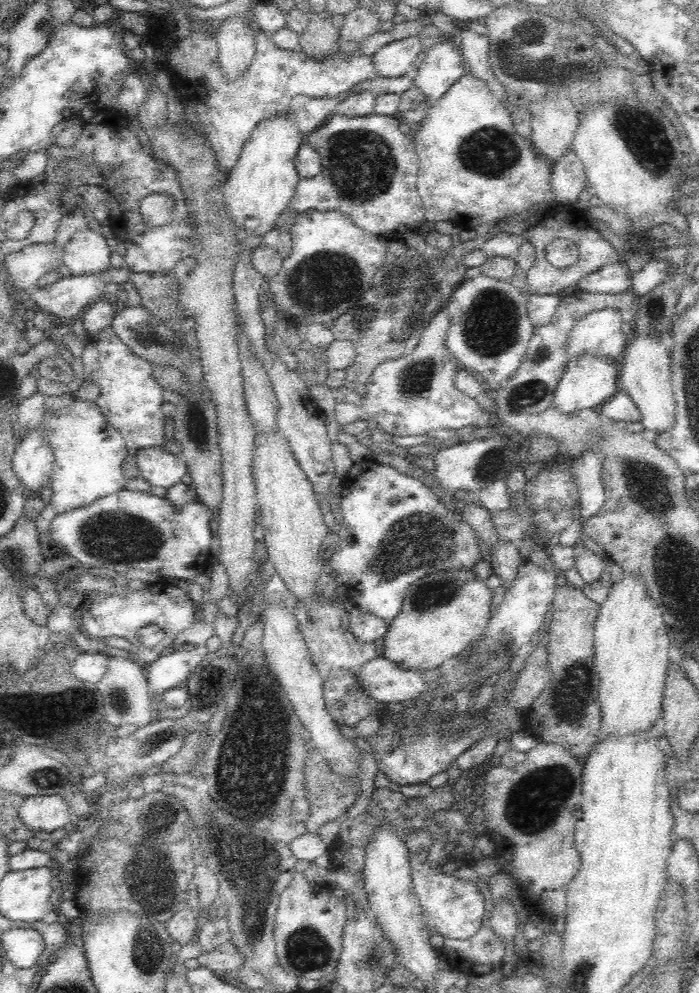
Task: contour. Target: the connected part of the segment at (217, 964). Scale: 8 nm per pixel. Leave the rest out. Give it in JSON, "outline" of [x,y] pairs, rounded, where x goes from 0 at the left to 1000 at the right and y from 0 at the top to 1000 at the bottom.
{"outline":[[[326,948],[306,957],[289,959],[282,966],[286,974],[299,975],[309,981],[319,982],[348,973],[349,960],[343,959],[332,948]]]}

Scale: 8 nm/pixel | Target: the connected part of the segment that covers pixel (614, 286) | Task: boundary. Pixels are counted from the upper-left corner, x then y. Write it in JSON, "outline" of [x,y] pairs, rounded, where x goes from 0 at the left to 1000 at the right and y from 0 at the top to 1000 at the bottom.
{"outline":[[[888,264],[870,265],[825,284],[827,292],[886,297],[901,293],[903,274]]]}

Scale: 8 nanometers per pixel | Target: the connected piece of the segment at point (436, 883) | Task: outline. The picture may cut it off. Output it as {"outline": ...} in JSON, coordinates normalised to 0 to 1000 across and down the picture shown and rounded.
{"outline":[[[604,856],[587,857],[587,871],[589,871],[589,888],[595,902],[604,911],[604,921],[607,931],[612,934],[612,939],[632,941],[635,945],[655,947],[670,947],[675,945],[687,935],[690,924],[692,924],[692,901],[684,896],[674,886],[652,884],[648,880],[638,880],[631,876],[631,870],[624,873],[612,872],[609,860]]]}

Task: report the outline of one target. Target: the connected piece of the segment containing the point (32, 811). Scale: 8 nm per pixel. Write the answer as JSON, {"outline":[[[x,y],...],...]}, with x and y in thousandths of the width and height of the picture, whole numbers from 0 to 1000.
{"outline":[[[82,800],[34,803],[24,817],[29,826],[50,838],[63,836],[73,839],[83,834],[100,834],[113,825]]]}

